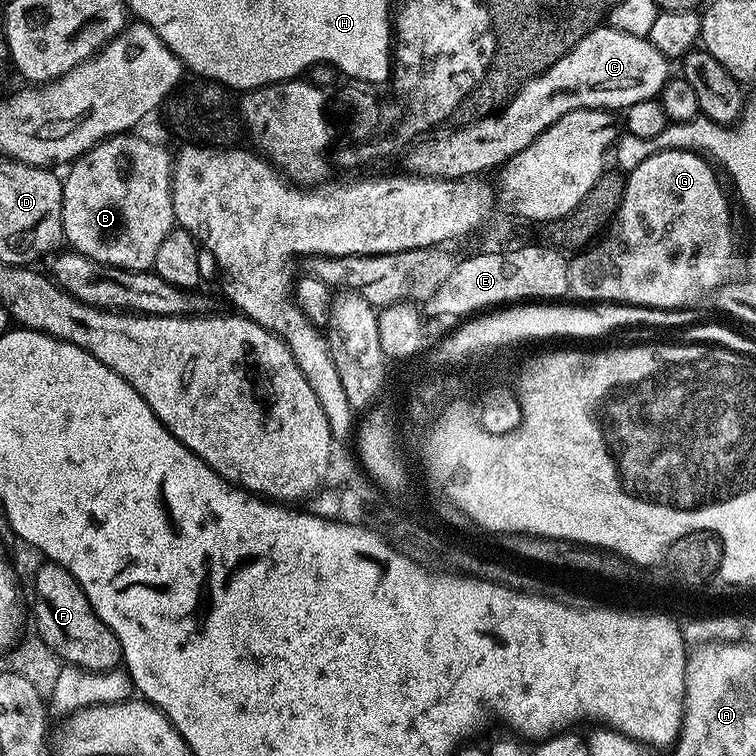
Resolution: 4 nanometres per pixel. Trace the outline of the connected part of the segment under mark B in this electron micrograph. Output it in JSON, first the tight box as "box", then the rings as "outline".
{"box":[62,134,178,272],"outline":[[[121,134],[109,136],[106,140],[101,140],[95,144],[90,151],[82,153],[71,161],[68,173],[63,173],[62,183],[62,218],[64,219],[63,239],[69,240],[71,247],[80,252],[83,256],[89,256],[91,260],[97,260],[99,264],[108,264],[111,268],[125,268],[131,272],[146,272],[155,265],[158,246],[170,233],[174,231],[174,221],[178,216],[178,208],[174,203],[174,156],[168,153],[160,144],[155,144],[152,140],[147,140],[144,136],[132,136],[136,134]]]}

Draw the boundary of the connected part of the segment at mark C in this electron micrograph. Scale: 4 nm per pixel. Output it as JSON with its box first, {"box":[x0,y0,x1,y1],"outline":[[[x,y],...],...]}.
{"box":[431,28,670,178],"outline":[[[616,28],[612,32],[595,32],[595,35],[588,37],[583,44],[580,44],[572,56],[561,60],[560,64],[552,62],[545,70],[544,79],[528,84],[515,104],[500,115],[500,120],[488,120],[487,123],[481,123],[477,128],[471,128],[469,131],[456,135],[455,139],[440,141],[437,150],[432,152],[431,168],[451,172],[454,178],[461,178],[461,176],[468,178],[471,177],[474,169],[480,168],[480,165],[503,160],[507,153],[515,152],[517,148],[524,148],[528,140],[534,142],[552,123],[562,118],[568,111],[578,108],[626,110],[632,104],[643,100],[657,99],[670,79],[668,65],[670,65],[668,56],[653,45],[648,38],[622,33]]]}

